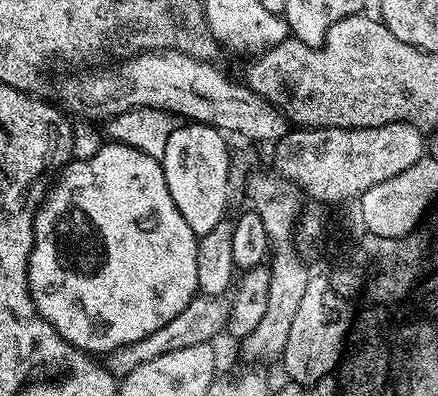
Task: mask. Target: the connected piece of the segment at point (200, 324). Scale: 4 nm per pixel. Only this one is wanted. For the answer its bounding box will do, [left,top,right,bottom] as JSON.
[105,295,228,378]

